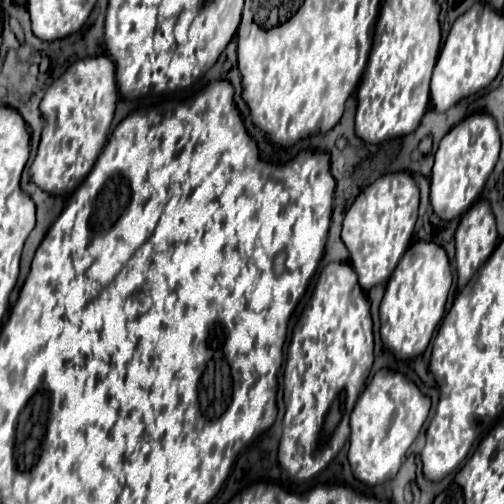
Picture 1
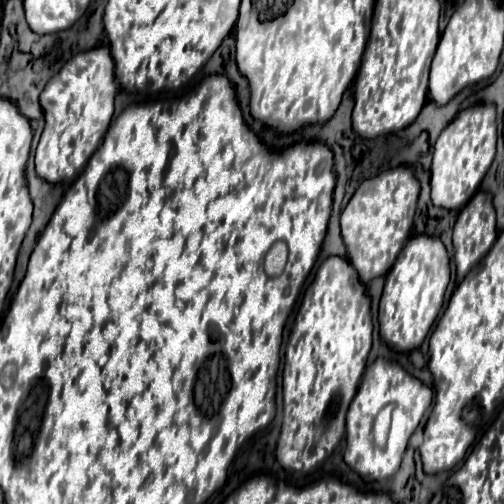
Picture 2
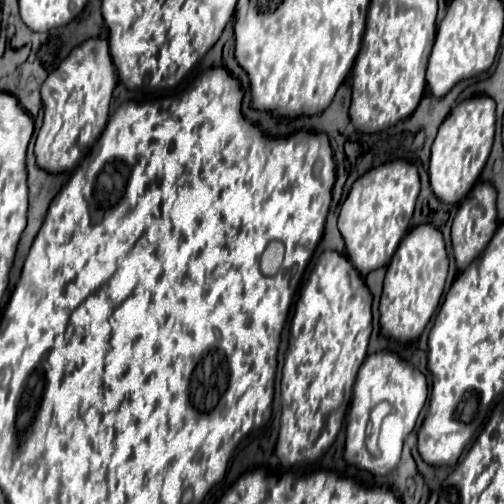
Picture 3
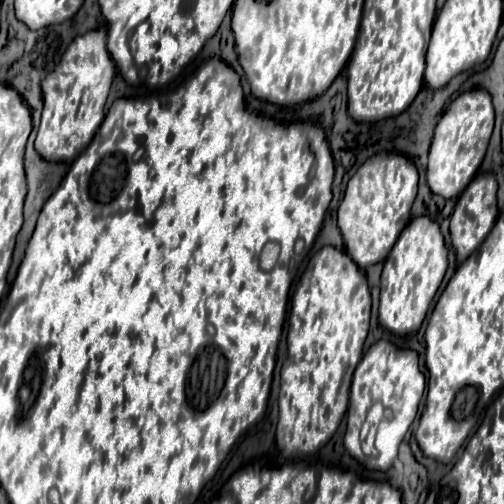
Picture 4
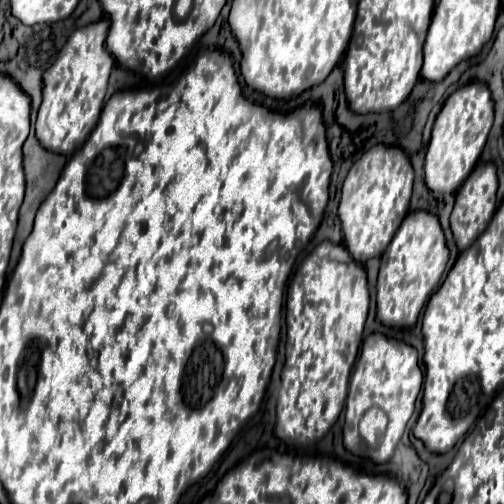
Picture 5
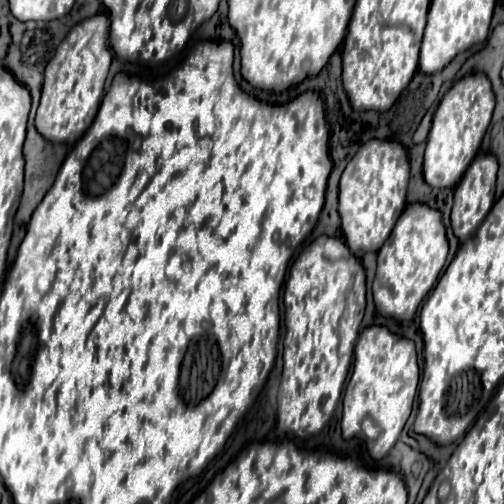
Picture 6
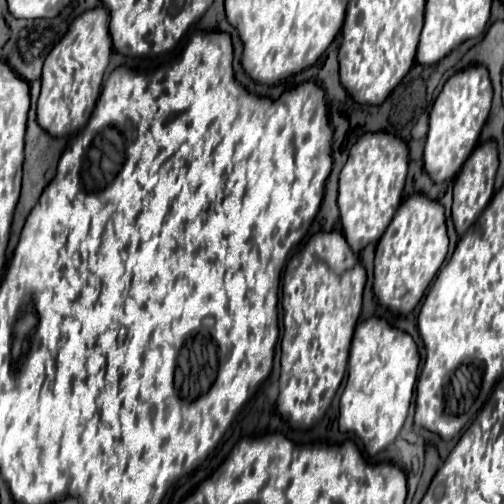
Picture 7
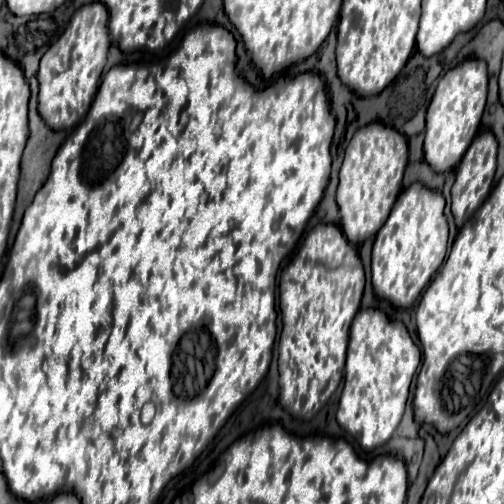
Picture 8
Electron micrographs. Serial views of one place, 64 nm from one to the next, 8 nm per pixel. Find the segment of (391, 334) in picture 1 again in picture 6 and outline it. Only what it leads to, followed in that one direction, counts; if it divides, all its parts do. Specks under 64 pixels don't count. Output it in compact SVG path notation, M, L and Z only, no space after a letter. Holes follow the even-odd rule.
M422 202L408 204L394 224L388 240L378 250L378 268L372 284L374 304L380 314L396 320L412 320L424 296L432 290L448 258L448 238L442 212Z

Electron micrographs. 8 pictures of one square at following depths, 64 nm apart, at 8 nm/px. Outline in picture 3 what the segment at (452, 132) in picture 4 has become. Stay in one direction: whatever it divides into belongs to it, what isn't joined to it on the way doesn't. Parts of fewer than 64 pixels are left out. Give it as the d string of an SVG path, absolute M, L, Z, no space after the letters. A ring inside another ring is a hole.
M474 96L462 100L456 108L452 108L452 112L438 128L436 140L432 144L428 174L430 174L430 188L442 202L446 204L460 202L478 182L494 140L494 122L496 122L494 108L496 104L490 96Z

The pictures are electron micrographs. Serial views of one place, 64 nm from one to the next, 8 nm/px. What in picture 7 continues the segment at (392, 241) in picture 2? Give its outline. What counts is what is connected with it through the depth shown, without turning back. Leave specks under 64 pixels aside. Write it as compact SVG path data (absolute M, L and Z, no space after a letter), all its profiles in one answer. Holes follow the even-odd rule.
M366 132L350 148L348 160L340 172L340 222L344 238L358 254L366 244L378 242L402 202L402 190L408 172L408 146L402 138L388 132Z

